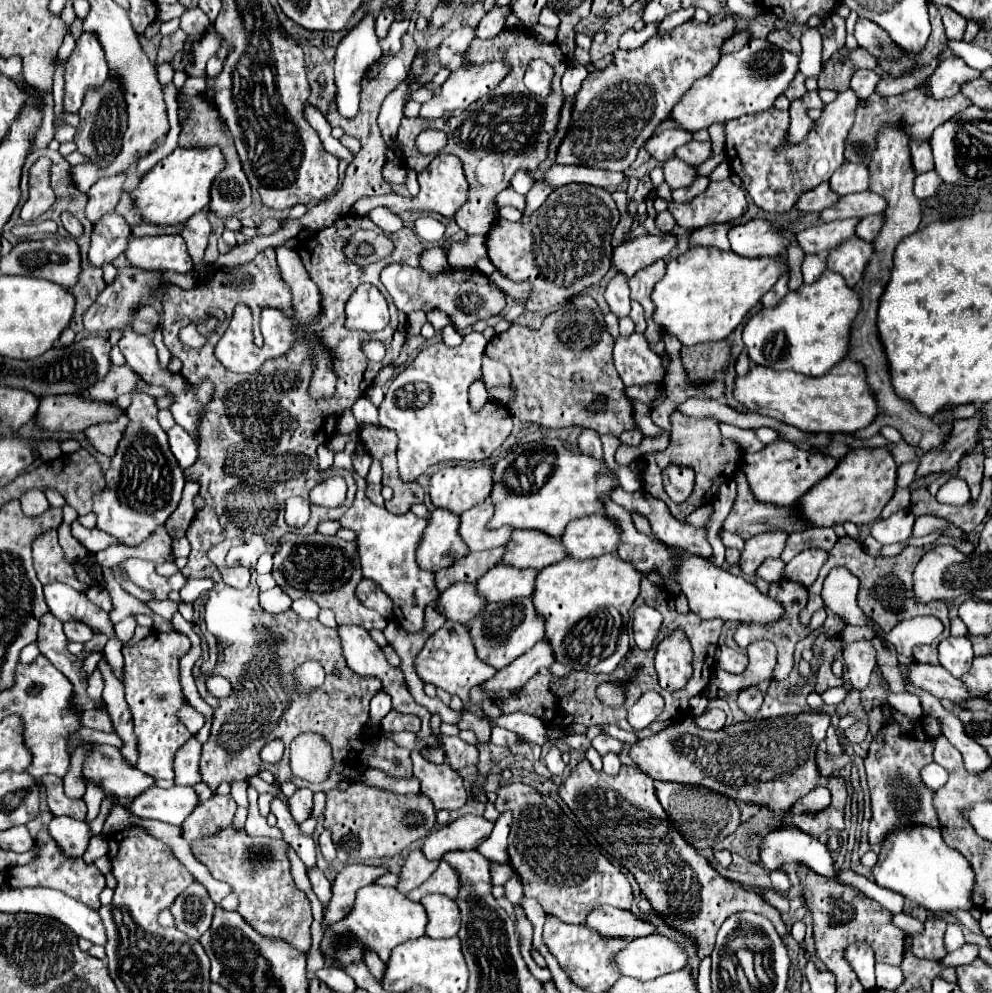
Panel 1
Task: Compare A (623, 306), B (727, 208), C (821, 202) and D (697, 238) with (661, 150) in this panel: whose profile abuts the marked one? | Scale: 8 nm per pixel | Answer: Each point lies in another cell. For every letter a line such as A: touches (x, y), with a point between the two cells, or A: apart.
A: apart
B: apart
C: apart
D: apart

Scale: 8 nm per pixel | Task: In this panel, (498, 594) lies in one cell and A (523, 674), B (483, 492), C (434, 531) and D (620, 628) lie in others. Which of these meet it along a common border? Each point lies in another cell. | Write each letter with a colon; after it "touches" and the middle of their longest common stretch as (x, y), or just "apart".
A: apart
B: apart
C: apart
D: touches (534, 584)

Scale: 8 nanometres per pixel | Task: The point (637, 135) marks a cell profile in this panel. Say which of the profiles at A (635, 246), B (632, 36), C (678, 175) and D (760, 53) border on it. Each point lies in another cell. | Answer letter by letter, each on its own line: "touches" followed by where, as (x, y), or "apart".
A: apart
B: touches (639, 47)
C: apart
D: touches (692, 84)

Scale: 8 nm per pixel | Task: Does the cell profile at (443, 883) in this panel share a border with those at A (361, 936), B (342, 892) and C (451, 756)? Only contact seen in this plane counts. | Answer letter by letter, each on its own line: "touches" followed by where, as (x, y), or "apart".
A: touches (411, 899)
B: apart
C: apart

